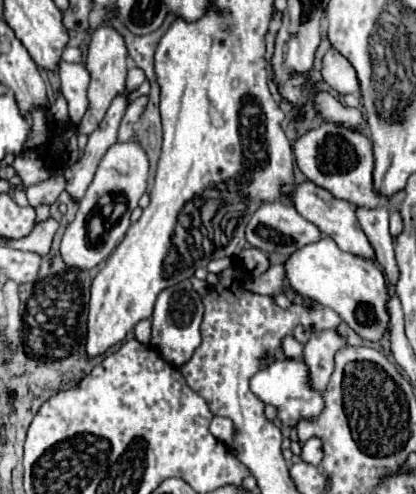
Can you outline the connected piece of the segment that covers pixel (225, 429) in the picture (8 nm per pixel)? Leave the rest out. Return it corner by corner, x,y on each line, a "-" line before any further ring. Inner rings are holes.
214,417
212,423
210,423
210,433
222,441
224,445
230,445
232,443
232,437
234,437
234,427
232,427
232,421
226,419
226,417

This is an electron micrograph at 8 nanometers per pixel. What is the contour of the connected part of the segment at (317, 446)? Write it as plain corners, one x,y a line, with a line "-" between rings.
312,437
312,439
308,439
304,445
302,445
302,461
306,461
306,463
312,463
312,465
320,465
322,463
322,443
320,443
320,439
316,439
316,437

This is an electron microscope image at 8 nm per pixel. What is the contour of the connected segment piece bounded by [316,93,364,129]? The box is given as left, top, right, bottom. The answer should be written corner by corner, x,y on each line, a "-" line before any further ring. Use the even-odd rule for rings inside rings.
318,93
316,95
316,105
320,109
320,117
324,121
334,121
338,125
344,127
352,127
352,129
362,129
362,111
358,109
350,109
344,107
340,101
336,101
330,93

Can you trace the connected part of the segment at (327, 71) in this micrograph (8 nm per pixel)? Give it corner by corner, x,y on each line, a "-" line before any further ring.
332,47
328,49
328,53
322,59
322,77
340,95
358,93
358,89
360,89
354,67
348,63
348,59
344,55
340,55

